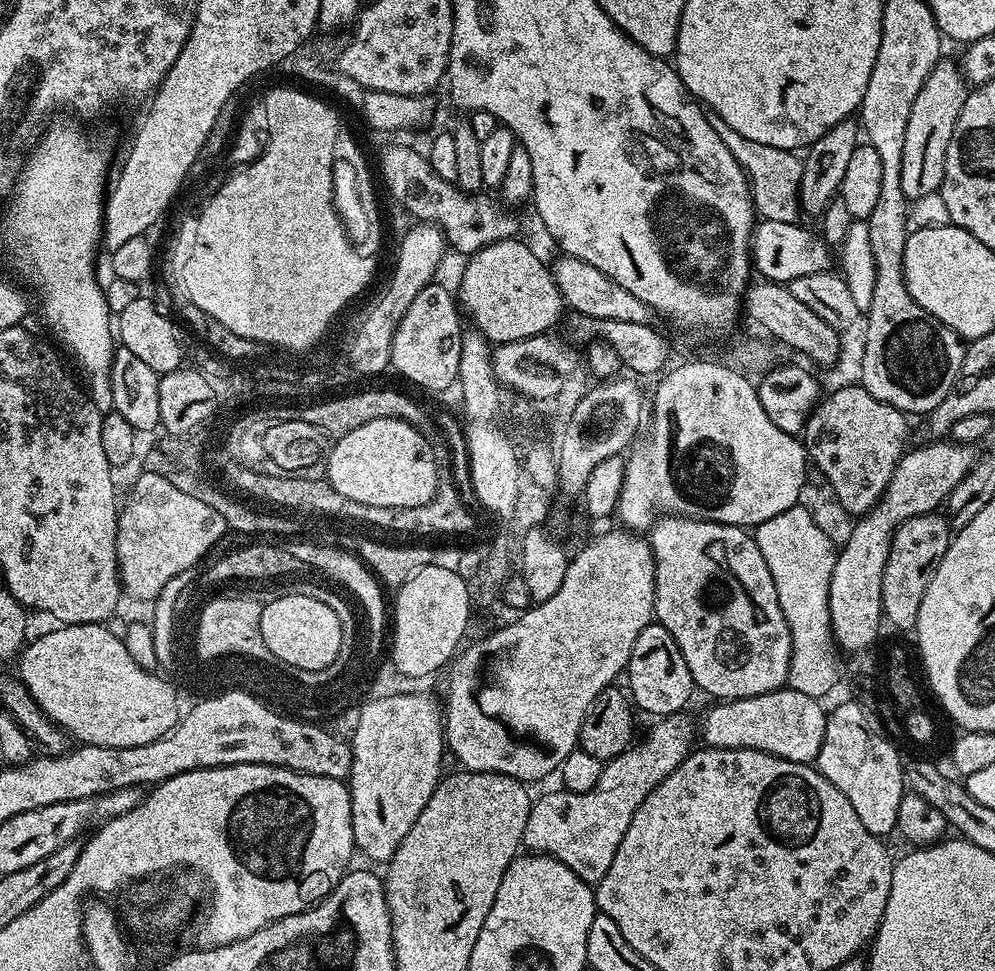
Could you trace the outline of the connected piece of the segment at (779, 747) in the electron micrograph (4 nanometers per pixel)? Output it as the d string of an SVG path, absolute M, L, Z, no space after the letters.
M785 686L774 692L713 704L716 705L704 716L703 743L707 747L762 750L799 764L812 764L818 758L818 750L822 750L828 717L815 696Z

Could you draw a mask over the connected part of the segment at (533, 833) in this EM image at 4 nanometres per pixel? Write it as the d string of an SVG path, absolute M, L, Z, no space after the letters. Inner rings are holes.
M688 714L666 716L653 724L656 725L645 740L637 739L622 754L605 763L602 774L598 774L598 782L594 782L590 790L559 790L535 797L526 818L523 847L552 856L590 886L599 884L630 826L630 818L634 818L646 794L663 782L693 747L692 720Z

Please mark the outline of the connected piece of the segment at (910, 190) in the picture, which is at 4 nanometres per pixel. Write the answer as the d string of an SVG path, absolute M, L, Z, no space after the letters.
M941 58L932 67L922 90L918 90L918 98L914 98L914 106L910 106L910 122L906 122L906 142L902 142L902 194L908 201L924 200L931 192L932 195L939 193L944 180L946 150L950 138L954 138L954 126L969 91L957 61L955 64L948 58Z

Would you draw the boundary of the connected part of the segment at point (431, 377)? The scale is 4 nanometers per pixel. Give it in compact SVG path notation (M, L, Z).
M428 283L409 304L392 336L391 371L405 376L425 393L439 394L457 383L462 327L458 322L458 306L444 288Z

